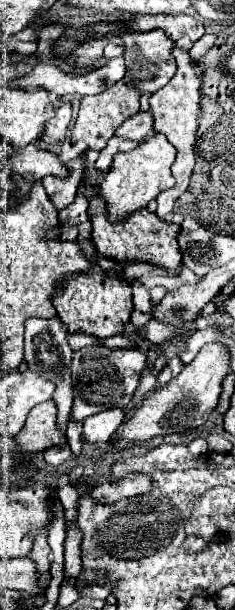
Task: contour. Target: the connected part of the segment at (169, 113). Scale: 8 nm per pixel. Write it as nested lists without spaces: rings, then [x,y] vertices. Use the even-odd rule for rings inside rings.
[[[179,47],[173,49],[173,55],[175,55],[175,61],[177,61],[177,73],[173,75],[173,79],[161,87],[159,91],[155,91],[149,99],[149,105],[151,105],[151,113],[153,113],[153,119],[155,119],[155,125],[153,129],[159,131],[159,133],[165,133],[167,139],[175,145],[177,149],[177,159],[171,167],[171,173],[175,177],[175,187],[163,191],[157,195],[157,215],[163,219],[165,213],[169,213],[173,209],[173,203],[175,199],[185,193],[187,185],[189,185],[189,179],[191,179],[191,171],[195,167],[195,131],[197,131],[197,117],[199,117],[199,99],[201,99],[201,93],[199,93],[199,85],[201,81],[197,79],[199,75],[199,69],[189,61],[189,53],[187,51],[181,51]]]

